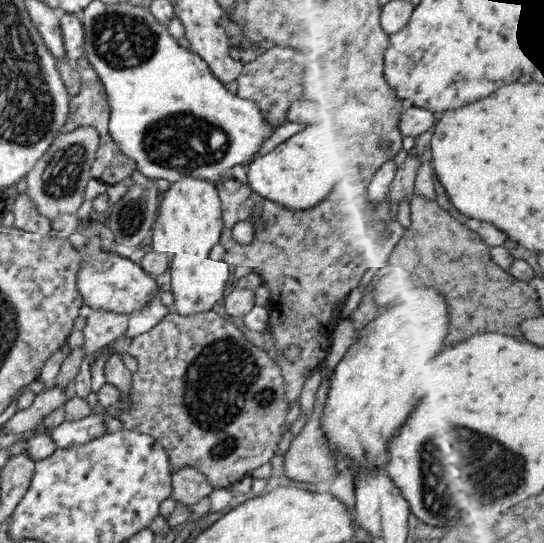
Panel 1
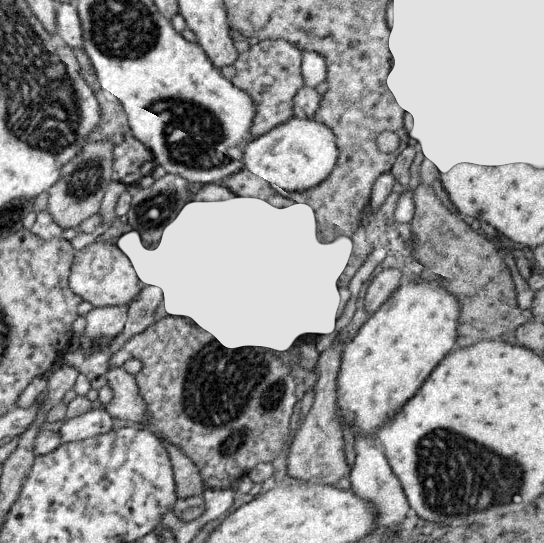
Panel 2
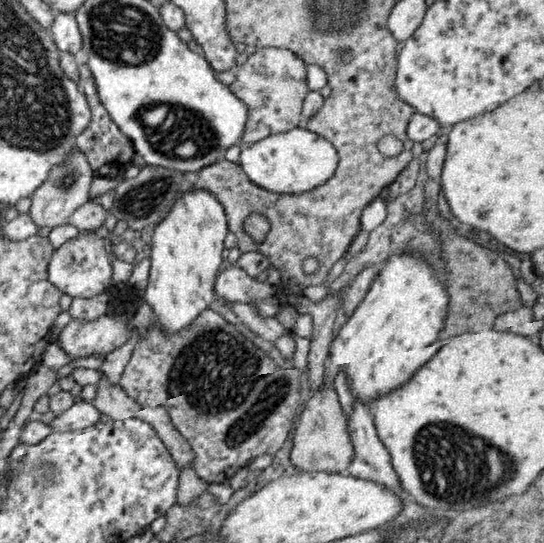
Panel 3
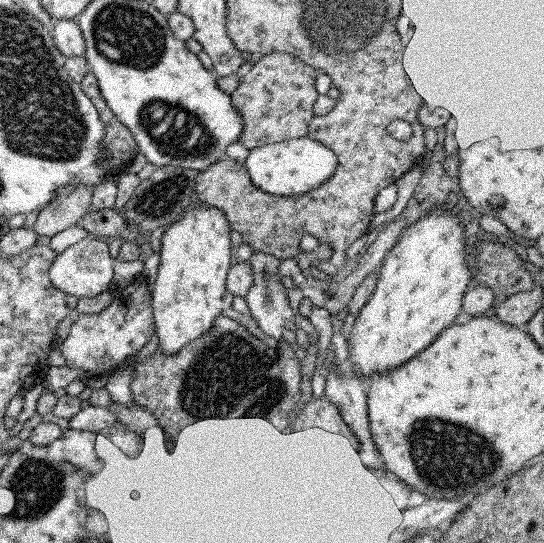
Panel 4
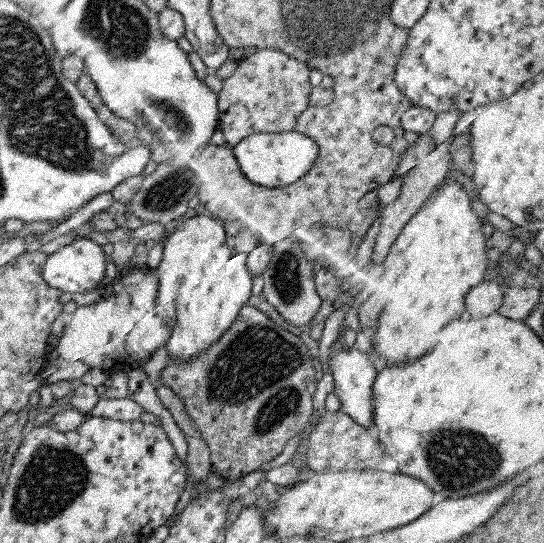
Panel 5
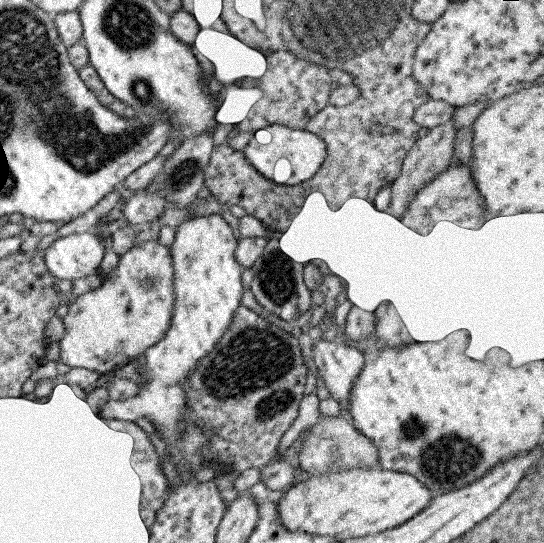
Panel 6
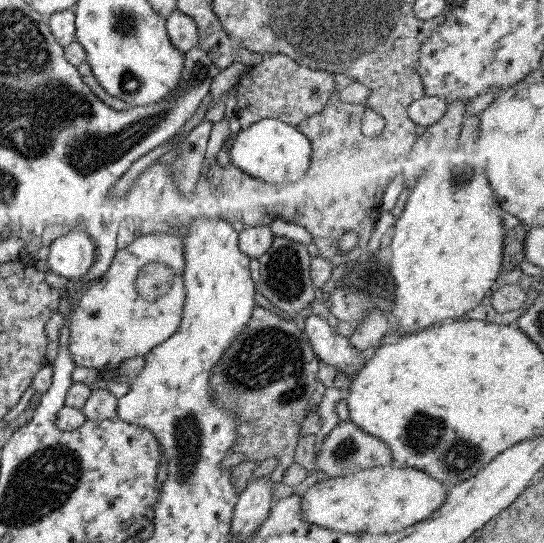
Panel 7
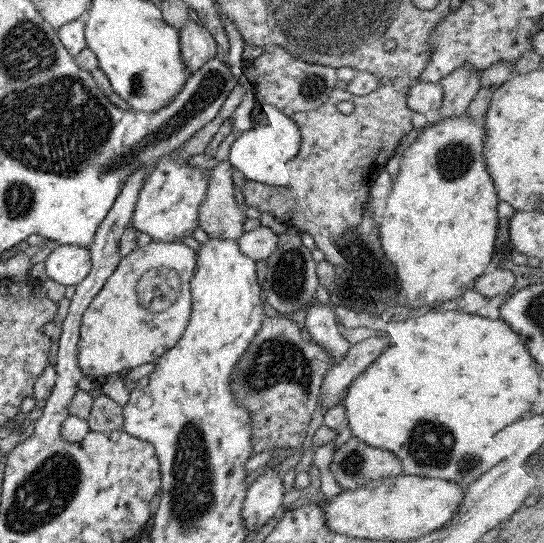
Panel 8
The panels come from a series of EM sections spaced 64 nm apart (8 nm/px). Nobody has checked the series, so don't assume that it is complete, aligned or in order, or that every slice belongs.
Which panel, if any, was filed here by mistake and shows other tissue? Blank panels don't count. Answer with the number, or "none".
none

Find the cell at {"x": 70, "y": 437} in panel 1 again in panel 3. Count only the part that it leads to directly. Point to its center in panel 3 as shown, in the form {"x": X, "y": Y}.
{"x": 82, "y": 416}

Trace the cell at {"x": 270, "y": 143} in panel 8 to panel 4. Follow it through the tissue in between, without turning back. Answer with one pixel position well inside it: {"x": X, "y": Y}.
{"x": 292, "y": 168}

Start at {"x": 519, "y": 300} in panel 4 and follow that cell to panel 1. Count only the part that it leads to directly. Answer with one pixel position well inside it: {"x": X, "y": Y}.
{"x": 543, "y": 332}

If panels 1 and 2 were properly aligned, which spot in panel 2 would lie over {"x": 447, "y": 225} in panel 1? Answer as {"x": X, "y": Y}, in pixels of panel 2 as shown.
{"x": 449, "y": 225}

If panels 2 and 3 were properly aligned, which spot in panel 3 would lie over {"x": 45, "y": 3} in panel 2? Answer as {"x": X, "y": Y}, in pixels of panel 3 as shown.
{"x": 48, "y": 11}

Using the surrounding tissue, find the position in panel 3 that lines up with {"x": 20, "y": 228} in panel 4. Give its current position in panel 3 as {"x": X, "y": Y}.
{"x": 15, "y": 222}

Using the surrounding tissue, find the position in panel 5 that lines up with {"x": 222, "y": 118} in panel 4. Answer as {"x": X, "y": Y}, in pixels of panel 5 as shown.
{"x": 211, "y": 111}

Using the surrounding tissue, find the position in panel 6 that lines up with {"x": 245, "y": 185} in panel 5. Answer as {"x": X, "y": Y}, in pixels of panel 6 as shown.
{"x": 259, "y": 183}

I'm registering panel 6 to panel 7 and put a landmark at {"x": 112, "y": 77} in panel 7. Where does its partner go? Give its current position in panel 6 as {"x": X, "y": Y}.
{"x": 117, "y": 77}

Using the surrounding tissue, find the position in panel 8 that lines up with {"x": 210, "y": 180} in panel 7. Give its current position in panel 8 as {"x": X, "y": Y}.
{"x": 222, "y": 188}

